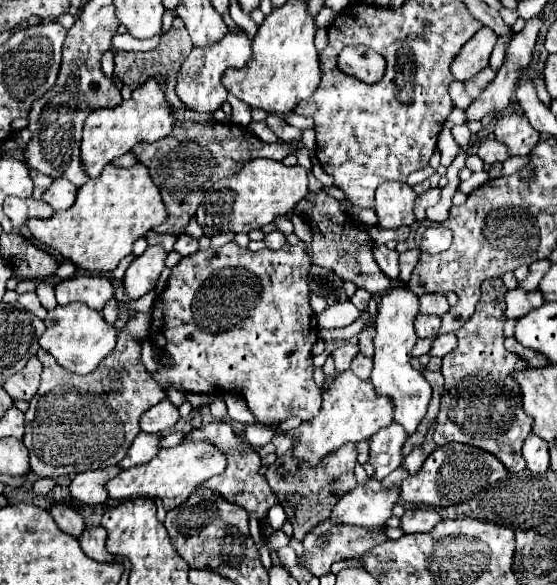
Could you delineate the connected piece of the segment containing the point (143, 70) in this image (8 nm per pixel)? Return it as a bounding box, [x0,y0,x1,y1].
[115,17,193,119]

